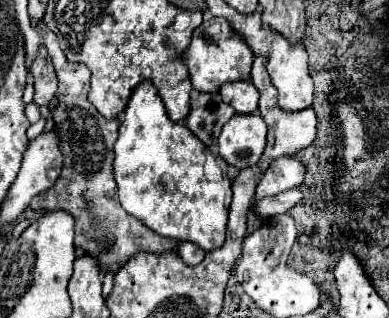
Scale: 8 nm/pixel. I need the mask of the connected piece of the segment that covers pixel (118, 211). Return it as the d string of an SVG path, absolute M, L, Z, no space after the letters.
M35 22L35 28L41 34L41 46L49 52L51 62L55 66L55 74L59 80L57 90L57 106L53 110L55 130L59 132L59 148L63 154L63 170L59 182L61 190L55 186L43 194L37 194L31 200L33 210L65 210L75 218L75 246L83 248L87 254L99 260L103 270L117 272L135 252L153 252L163 254L171 252L177 246L177 240L159 236L151 228L143 226L139 220L129 216L117 198L117 186L113 180L113 142L117 138L119 118L107 120L101 116L93 104L87 100L89 90L89 68L85 64L71 64L63 56L57 36L47 30L43 22Z

